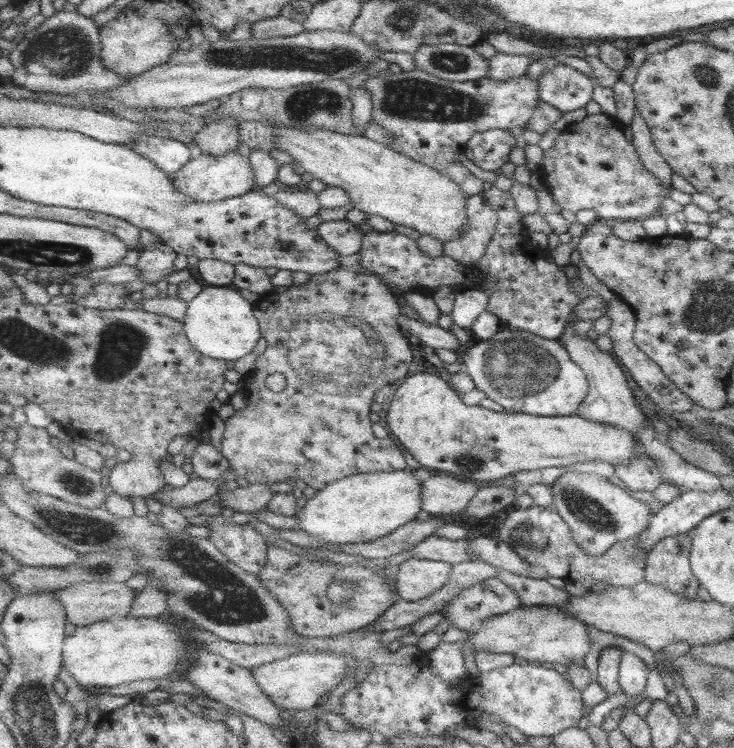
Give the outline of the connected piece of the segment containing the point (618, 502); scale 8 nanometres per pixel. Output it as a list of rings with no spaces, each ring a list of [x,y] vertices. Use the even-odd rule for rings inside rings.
[[[565,472],[548,487],[552,493],[553,509],[569,526],[574,542],[590,556],[604,554],[616,542],[642,534],[654,514],[646,503],[634,499],[599,474]]]

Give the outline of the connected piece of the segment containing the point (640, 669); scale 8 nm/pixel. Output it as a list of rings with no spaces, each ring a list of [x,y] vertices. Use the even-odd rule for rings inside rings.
[[[623,652],[618,679],[620,692],[625,693],[628,697],[643,694],[648,673],[649,669],[642,658],[631,652]]]

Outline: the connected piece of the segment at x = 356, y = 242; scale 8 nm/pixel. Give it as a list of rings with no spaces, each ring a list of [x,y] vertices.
[[[347,219],[322,222],[318,229],[324,240],[327,240],[336,252],[344,256],[359,254],[363,249],[364,239],[367,235],[360,226]]]

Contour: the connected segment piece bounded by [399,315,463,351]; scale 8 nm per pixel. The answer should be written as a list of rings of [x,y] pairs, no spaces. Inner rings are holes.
[[[406,315],[400,316],[399,325],[400,328],[406,326],[406,330],[409,330],[414,336],[422,340],[427,348],[446,348],[455,351],[463,346],[456,334],[453,334],[451,330],[442,328],[442,326],[431,326],[424,321],[408,318]]]

